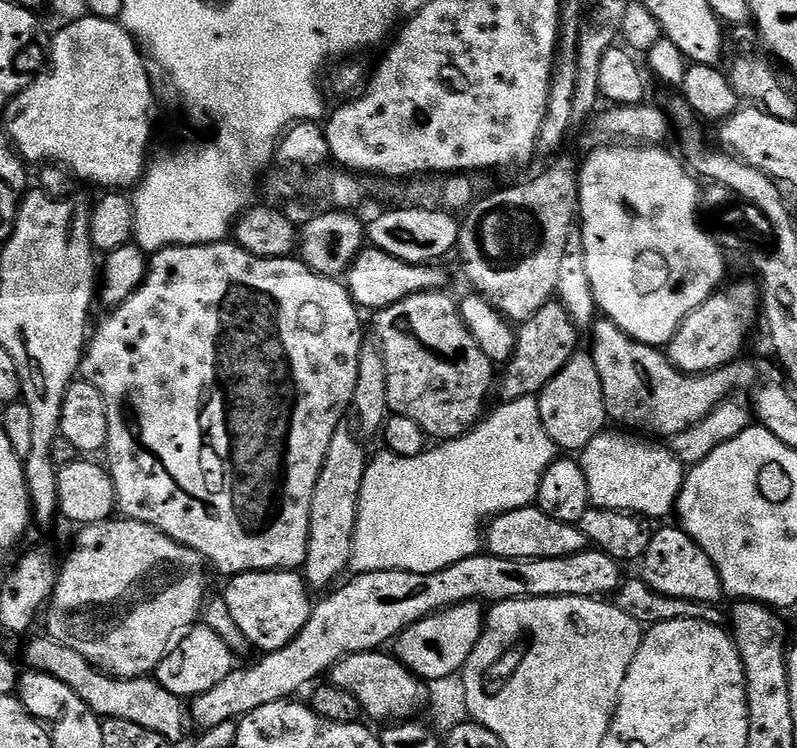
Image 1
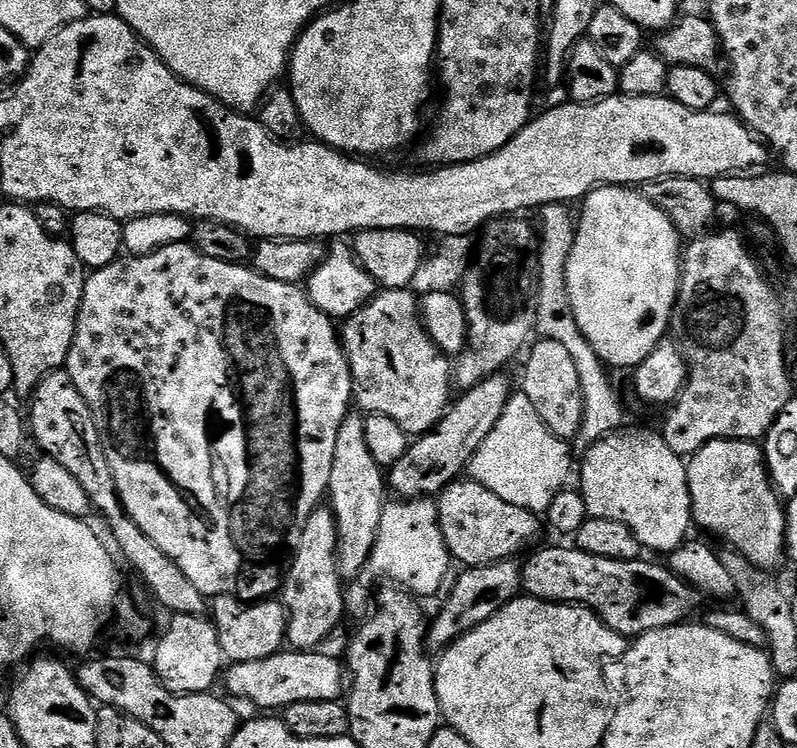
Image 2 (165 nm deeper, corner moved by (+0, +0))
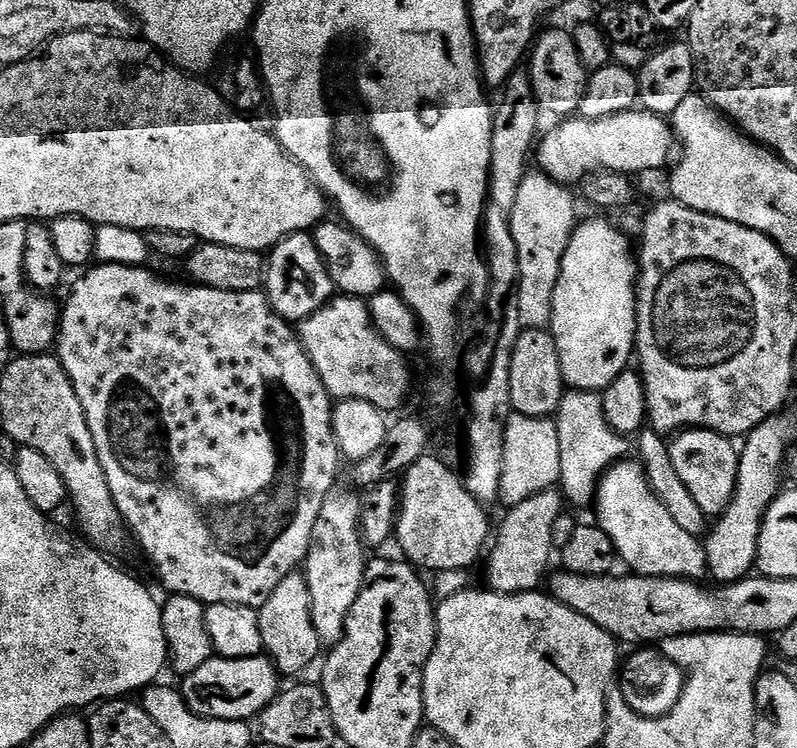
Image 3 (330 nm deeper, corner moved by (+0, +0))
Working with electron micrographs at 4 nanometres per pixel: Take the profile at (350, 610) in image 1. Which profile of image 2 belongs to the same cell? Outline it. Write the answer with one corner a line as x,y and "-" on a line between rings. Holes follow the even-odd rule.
575,546
569,548
544,548
541,552
533,551
528,561
522,564
522,588
535,600
548,600
552,604
578,604
588,608
610,630
619,636
635,638
650,630
685,623
696,608
698,593
692,585
687,584
680,576
673,574
671,567
651,564
647,558
639,560
615,560
598,558
594,554
581,552

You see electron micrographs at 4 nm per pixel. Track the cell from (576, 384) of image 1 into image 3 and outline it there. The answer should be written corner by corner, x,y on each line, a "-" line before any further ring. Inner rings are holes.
537,326
521,331
511,366
510,398
512,407
521,416
552,418
565,401
566,379
557,339
551,331

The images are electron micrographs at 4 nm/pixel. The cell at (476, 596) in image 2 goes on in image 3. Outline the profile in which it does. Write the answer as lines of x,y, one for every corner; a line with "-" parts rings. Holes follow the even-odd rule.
559,491
539,492
526,502
511,505
500,524
500,537
495,537
488,556
488,584
494,592
513,596
519,592
534,592
549,575
548,563
554,553
554,522
565,511
566,500

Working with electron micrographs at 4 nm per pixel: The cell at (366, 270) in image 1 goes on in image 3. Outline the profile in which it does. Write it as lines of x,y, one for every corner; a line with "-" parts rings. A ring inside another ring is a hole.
311,231
290,234
285,240
278,241
276,247
267,253
262,288
272,309
289,322
310,318
325,308
338,292

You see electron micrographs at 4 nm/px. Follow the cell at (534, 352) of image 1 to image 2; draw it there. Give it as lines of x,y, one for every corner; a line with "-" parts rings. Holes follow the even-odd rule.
496,373
470,391
461,393
439,423
409,445
406,454
388,470
386,476
389,489
393,489
399,499
433,497
465,471
468,461
505,412
505,406
512,395
510,382
506,377
505,373

